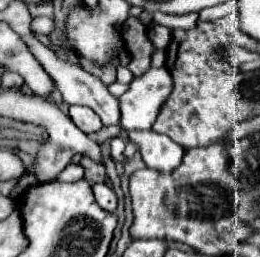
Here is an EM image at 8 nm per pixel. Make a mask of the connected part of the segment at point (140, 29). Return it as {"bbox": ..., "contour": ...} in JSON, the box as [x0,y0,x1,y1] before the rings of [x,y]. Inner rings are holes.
{"bbox":[122,16,156,78],"contour":[[[132,16],[126,18],[126,22],[122,24],[122,38],[130,54],[128,70],[138,78],[152,68],[152,54],[156,52],[156,48],[146,36],[146,26]]]}

